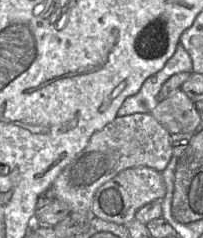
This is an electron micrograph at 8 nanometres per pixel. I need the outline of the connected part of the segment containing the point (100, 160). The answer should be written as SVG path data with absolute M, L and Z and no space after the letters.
M134 113L116 117L100 131L93 134L88 145L61 171L50 189L54 197L68 205L71 212L89 213L97 189L119 174L132 167L150 167L162 172L173 156L171 134L152 116L151 113Z

